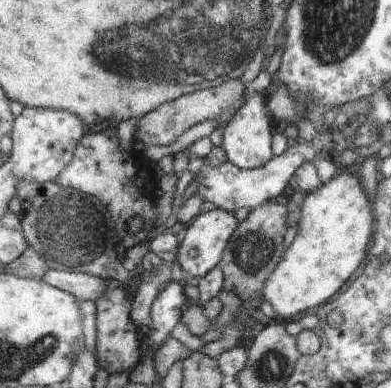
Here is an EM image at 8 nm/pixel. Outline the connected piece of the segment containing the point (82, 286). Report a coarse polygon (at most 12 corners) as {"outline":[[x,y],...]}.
{"outline":[[48,269],[48,285],[79,301],[98,301],[106,281],[98,276]]}

